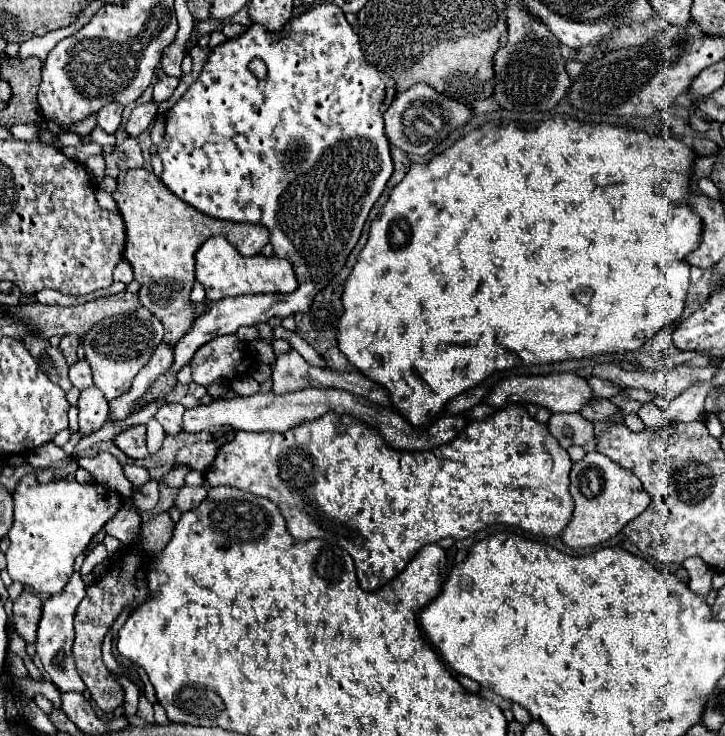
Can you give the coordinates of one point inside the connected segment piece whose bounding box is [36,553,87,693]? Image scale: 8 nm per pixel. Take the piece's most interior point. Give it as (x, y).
(56, 630)

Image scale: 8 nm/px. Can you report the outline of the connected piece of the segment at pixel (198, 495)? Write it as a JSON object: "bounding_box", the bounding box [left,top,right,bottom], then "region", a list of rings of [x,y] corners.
{"bounding_box":[176,485,206,513],"region":[[[182,485],[178,489],[178,495],[176,495],[176,507],[184,513],[184,511],[190,511],[194,507],[198,507],[206,497],[206,487],[190,487],[190,485]]]}

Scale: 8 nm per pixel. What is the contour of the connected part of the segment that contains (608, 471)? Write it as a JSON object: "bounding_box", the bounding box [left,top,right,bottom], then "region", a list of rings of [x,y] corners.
{"bounding_box":[562,453,650,549],"region":[[[588,453],[582,461],[574,463],[570,473],[570,493],[576,509],[562,533],[562,541],[572,549],[594,547],[608,541],[650,505],[650,495],[644,491],[638,477],[628,473],[628,469],[618,467],[602,453]]]}

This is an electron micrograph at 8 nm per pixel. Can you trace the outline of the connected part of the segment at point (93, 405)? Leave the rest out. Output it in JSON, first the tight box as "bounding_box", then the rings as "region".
{"bounding_box":[78,387,110,435],"region":[[[88,387],[84,391],[80,391],[78,397],[78,419],[80,419],[80,435],[90,435],[96,429],[100,429],[104,425],[104,421],[108,419],[110,407],[108,401],[104,399],[104,395],[98,391],[98,387]]]}

